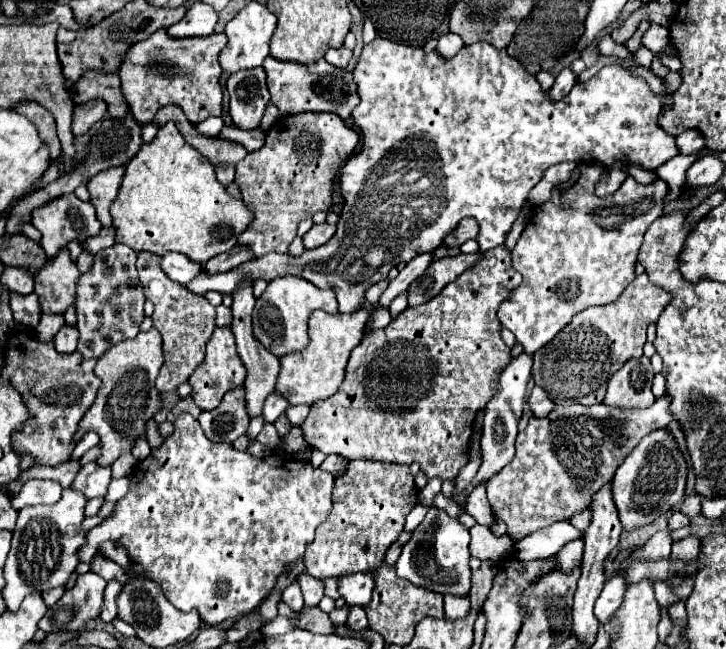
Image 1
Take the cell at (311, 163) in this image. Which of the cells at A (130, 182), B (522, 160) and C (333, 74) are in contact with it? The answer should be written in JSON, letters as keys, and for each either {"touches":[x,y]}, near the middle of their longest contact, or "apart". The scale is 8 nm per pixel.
{"A":{"touches":[252,219]},"B":{"touches":[352,153]},"C":{"touches":[316,112]}}

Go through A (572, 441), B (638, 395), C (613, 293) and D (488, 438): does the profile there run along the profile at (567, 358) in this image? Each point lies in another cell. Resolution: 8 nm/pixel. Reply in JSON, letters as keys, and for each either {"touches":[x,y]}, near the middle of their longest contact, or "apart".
{"A":{"touches":[578,404]},"B":{"touches":[618,370]},"C":{"touches":[582,311]},"D":{"touches":[531,366]}}

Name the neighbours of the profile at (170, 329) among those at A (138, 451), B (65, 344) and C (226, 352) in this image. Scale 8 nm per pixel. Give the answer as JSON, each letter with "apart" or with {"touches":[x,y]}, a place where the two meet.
{"A":"apart","B":"apart","C":{"touches":[204,355]}}

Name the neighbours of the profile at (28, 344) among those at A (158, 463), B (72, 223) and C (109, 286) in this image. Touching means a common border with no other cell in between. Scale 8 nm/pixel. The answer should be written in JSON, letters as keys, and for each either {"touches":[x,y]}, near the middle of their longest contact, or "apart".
{"A":"apart","B":"apart","C":{"touches":[84,357]}}

